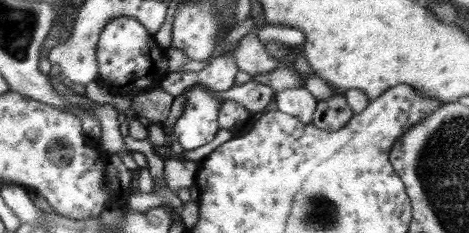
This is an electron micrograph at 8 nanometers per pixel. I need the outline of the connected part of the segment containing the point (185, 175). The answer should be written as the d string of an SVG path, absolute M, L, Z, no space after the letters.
M167 135L165 144L162 146L165 149L162 155L167 187L177 193L179 188L189 188L195 184L199 163L193 160L181 161L173 158L173 152L170 149L175 141L176 137Z

